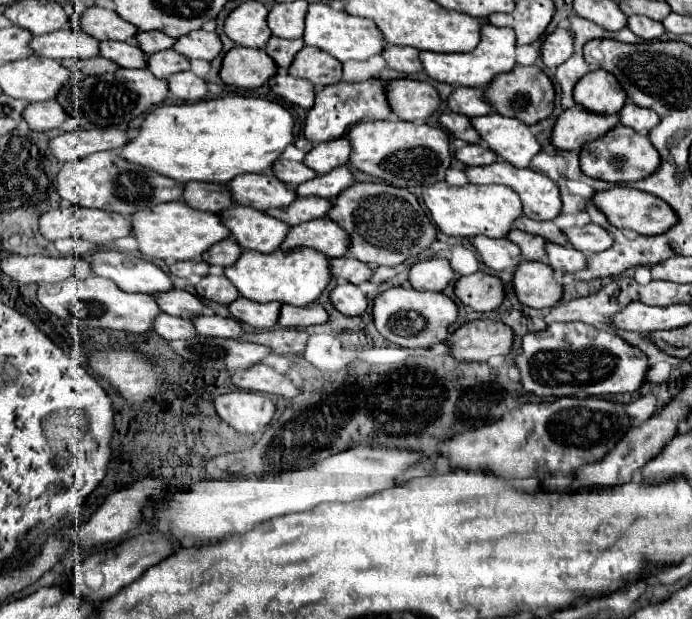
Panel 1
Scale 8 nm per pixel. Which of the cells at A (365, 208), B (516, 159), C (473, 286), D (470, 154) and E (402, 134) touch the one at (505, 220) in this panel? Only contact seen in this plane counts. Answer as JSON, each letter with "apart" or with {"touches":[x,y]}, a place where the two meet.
{"A":{"touches":[427,214]},"B":"apart","C":"apart","D":"apart","E":{"touches":[434,183]}}

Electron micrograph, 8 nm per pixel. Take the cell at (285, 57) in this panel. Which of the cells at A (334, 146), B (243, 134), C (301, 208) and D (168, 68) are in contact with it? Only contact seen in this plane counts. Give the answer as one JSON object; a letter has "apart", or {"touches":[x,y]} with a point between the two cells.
{"A":"apart","B":"apart","C":"apart","D":"apart"}

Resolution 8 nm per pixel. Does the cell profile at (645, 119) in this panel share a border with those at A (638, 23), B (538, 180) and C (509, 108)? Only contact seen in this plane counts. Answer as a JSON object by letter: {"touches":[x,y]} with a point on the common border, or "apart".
{"A":"apart","B":"apart","C":"apart"}

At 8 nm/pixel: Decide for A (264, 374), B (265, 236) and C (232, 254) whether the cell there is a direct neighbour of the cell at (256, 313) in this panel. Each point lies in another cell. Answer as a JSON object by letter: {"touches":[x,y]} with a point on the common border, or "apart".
{"A":"apart","B":"apart","C":"apart"}

